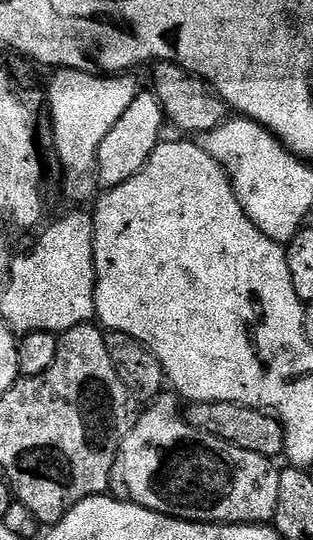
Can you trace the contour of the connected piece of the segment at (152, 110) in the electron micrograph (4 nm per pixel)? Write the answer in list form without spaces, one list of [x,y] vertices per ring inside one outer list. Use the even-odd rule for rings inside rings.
[[[155,92],[147,93],[137,93],[130,108],[122,112],[122,120],[118,120],[118,124],[114,124],[110,132],[106,132],[106,140],[102,140],[98,148],[98,176],[101,187],[111,188],[126,184],[130,176],[134,176],[143,168],[154,148],[162,141],[160,133],[163,132],[164,126],[166,127],[164,109]]]

